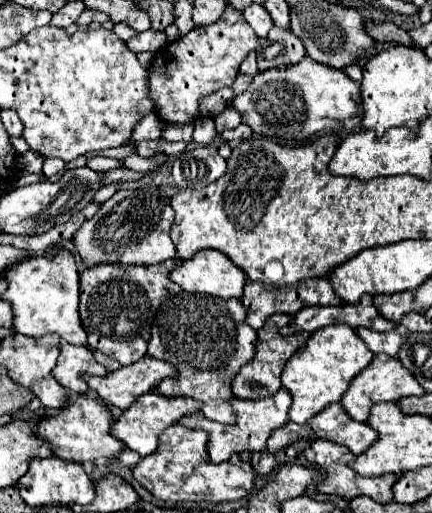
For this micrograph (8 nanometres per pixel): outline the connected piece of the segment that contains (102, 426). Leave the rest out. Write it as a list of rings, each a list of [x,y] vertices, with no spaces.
[[[73,395],[71,405],[51,413],[49,419],[39,423],[37,435],[49,441],[51,449],[59,459],[73,461],[73,463],[85,463],[85,461],[95,463],[97,459],[113,461],[123,453],[125,447],[111,435],[111,423],[113,423],[111,411],[105,405],[93,399],[87,399],[85,395],[77,395],[77,397]]]

